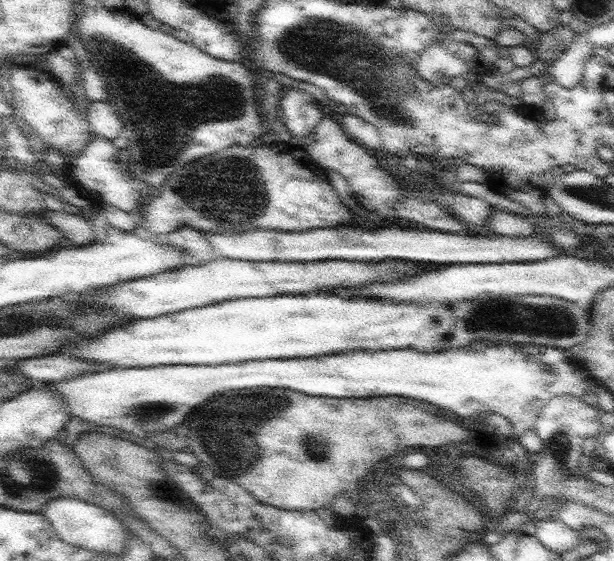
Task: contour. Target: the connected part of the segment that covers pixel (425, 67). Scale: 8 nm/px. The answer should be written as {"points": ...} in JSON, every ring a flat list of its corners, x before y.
{"points":[[440,42,430,44,418,57,416,71,434,89,450,86,454,78,468,71,465,60]]}

